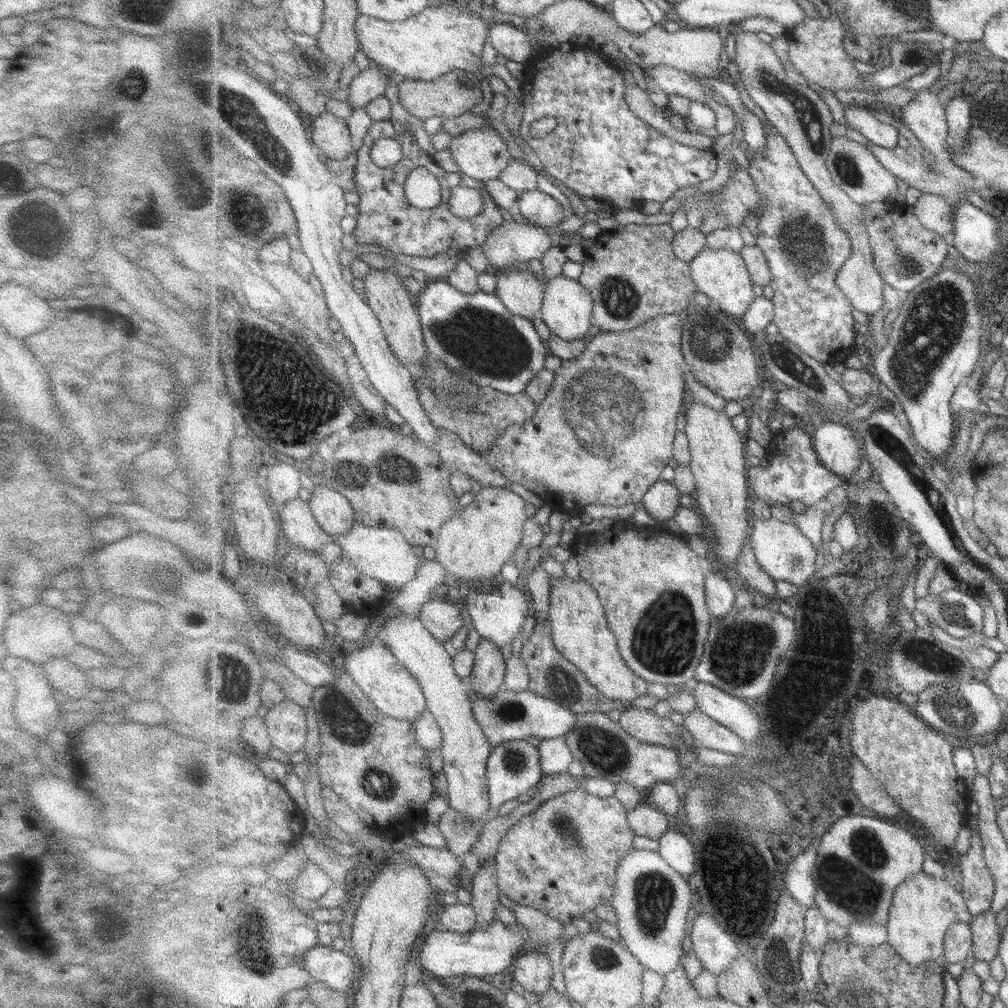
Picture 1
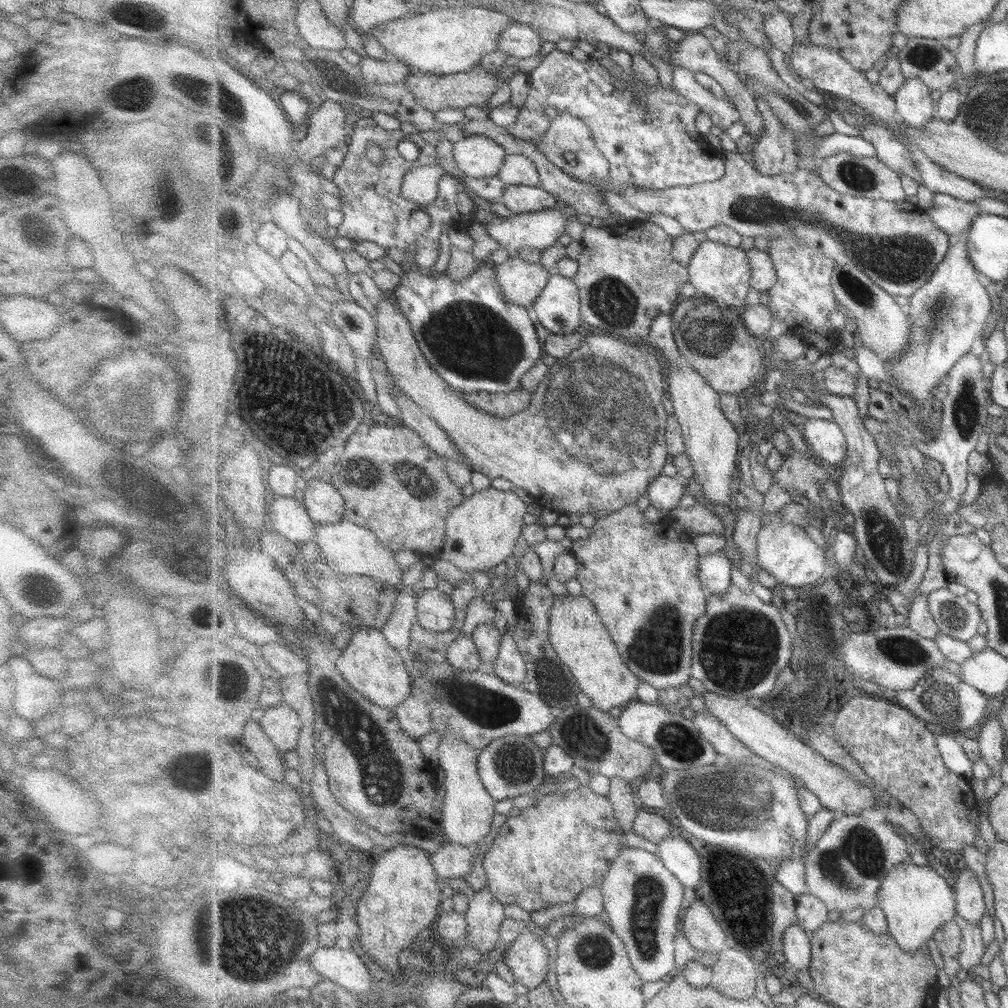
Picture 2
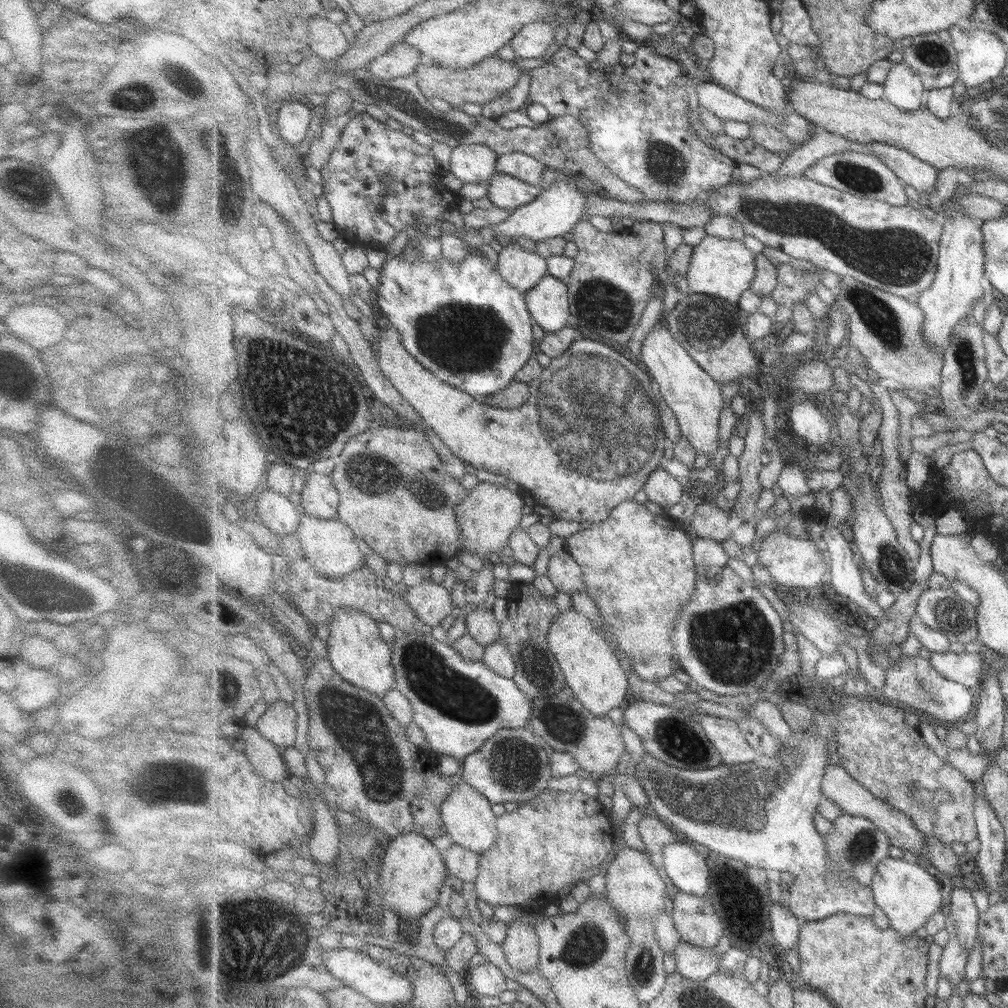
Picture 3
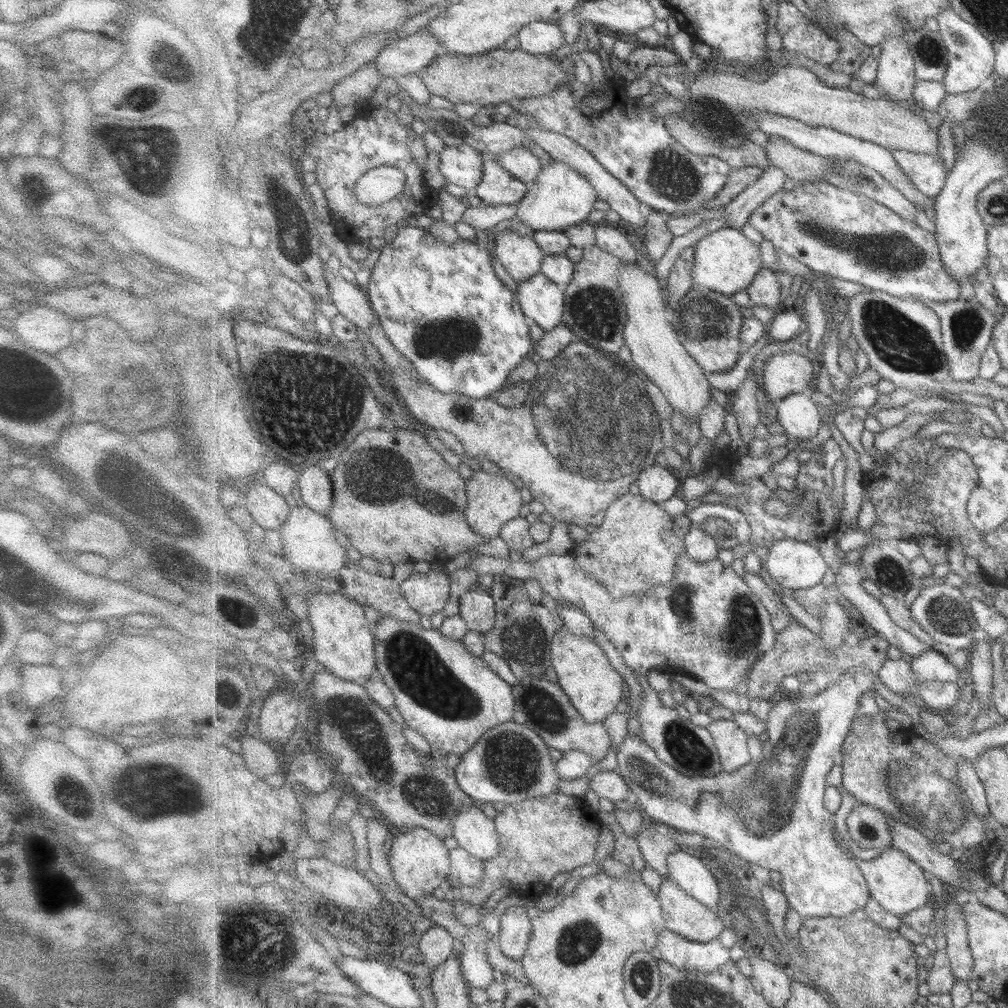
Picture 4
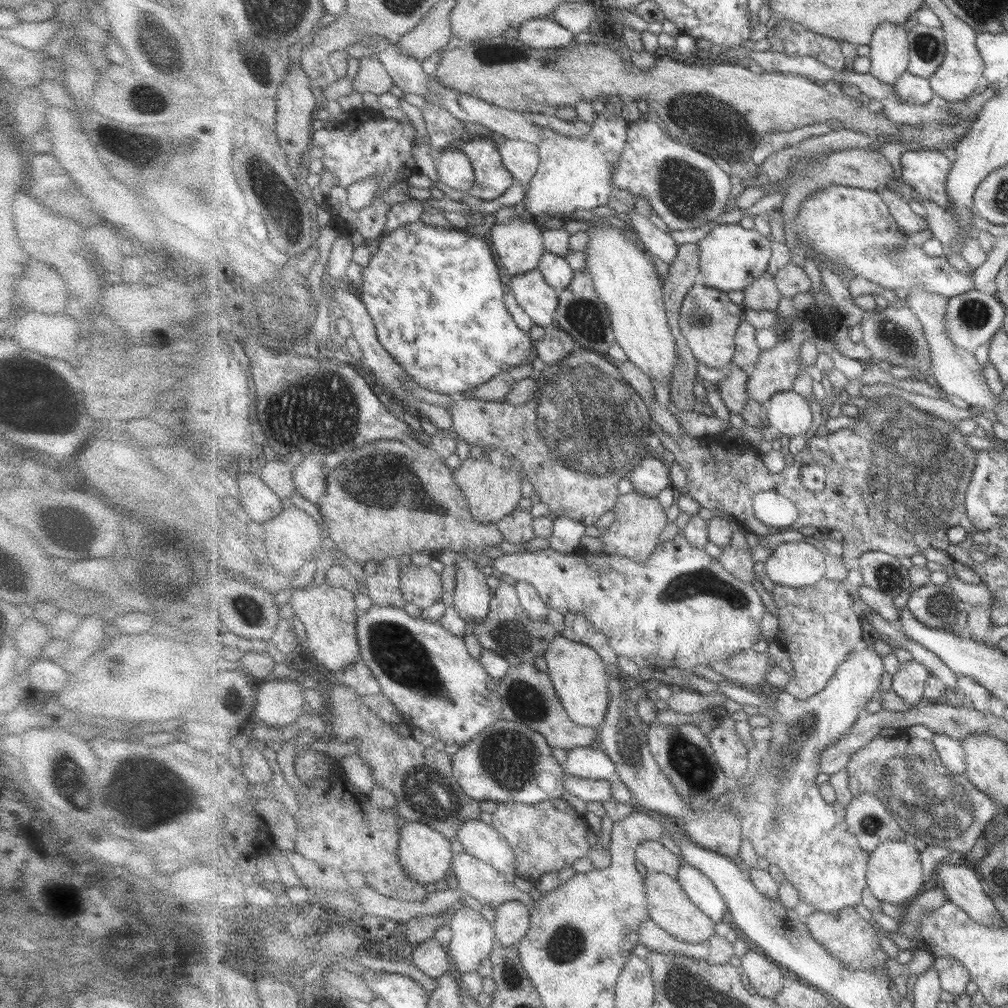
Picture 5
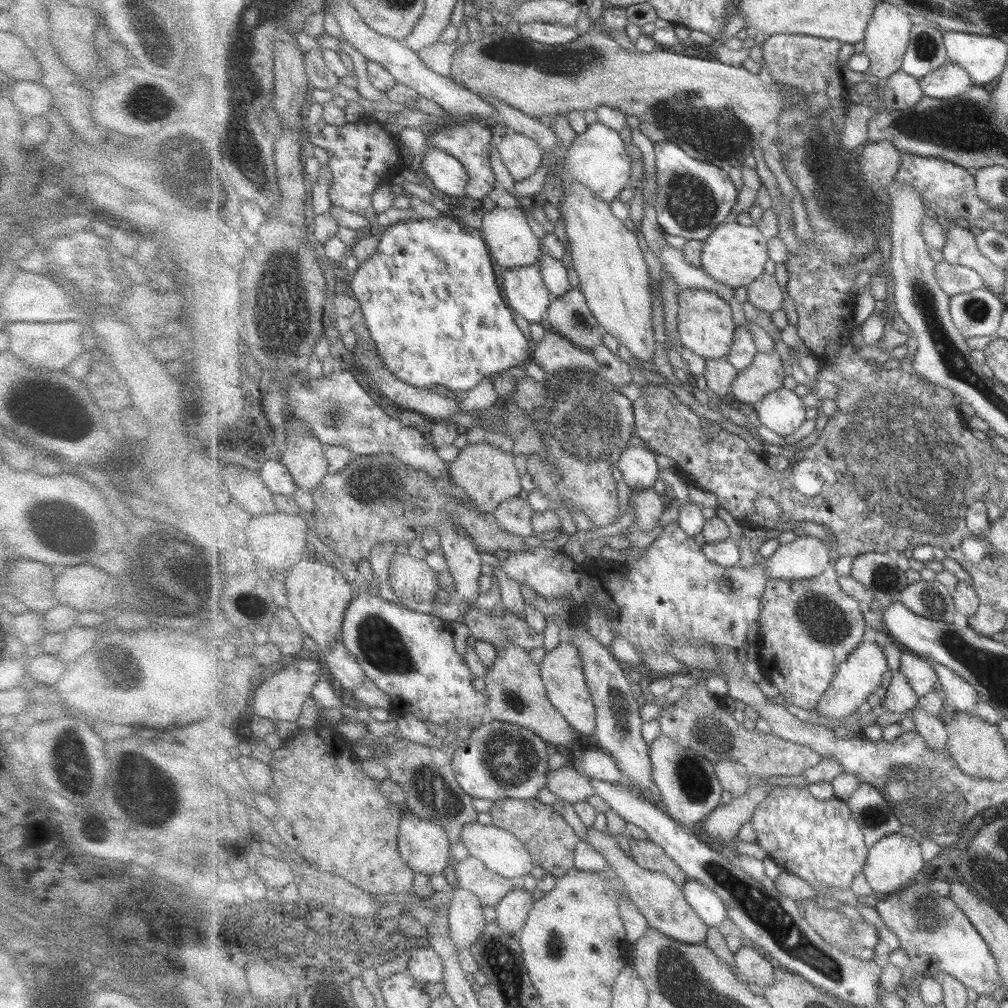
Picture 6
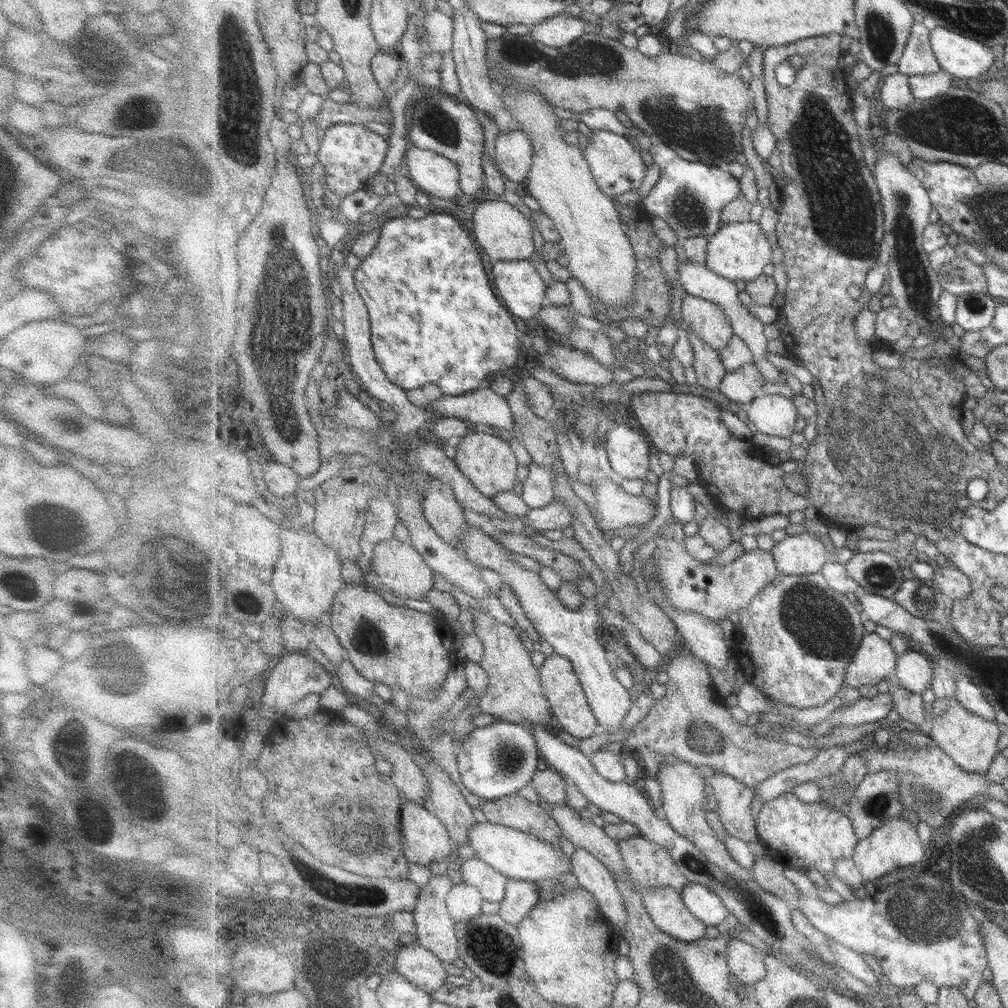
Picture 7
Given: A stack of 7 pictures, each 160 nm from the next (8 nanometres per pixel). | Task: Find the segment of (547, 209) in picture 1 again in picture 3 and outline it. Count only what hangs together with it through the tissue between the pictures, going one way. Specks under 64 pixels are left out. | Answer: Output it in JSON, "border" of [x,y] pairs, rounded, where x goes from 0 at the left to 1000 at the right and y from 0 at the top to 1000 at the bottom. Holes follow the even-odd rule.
{"border":[[[492,172],[486,179],[485,198],[490,204],[509,210],[529,200],[539,189],[537,186],[519,181],[504,173]]]}

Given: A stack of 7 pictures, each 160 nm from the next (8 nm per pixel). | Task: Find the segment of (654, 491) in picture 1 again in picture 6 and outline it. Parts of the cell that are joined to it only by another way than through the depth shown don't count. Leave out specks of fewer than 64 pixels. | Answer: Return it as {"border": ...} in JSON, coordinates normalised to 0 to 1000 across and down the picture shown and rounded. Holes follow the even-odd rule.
{"border":[[[630,440],[618,447],[611,464],[627,488],[648,485],[656,470],[650,450],[646,446],[634,446]]]}

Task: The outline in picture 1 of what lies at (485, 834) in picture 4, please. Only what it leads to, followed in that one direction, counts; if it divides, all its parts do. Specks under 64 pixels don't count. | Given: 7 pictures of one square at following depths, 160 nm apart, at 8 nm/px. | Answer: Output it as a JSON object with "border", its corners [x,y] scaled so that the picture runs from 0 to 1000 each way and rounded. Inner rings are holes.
{"border":[[[385,604],[380,606],[383,608],[383,616],[375,630],[381,634],[392,653],[395,653],[395,656],[404,662],[404,665],[407,665],[408,669],[412,670],[412,673],[415,673],[423,690],[425,704],[431,708],[439,727],[439,738],[436,746],[439,754],[440,768],[444,776],[445,800],[470,816],[481,815],[487,802],[486,776],[482,767],[484,766],[484,754],[486,754],[491,740],[483,732],[482,726],[475,720],[475,716],[471,714],[472,708],[470,698],[468,697],[468,684],[453,669],[450,662],[450,653],[446,646],[442,644],[442,641],[435,633],[432,633],[431,629],[428,629],[427,625],[424,625],[417,612],[407,614],[398,610],[392,610]]]}

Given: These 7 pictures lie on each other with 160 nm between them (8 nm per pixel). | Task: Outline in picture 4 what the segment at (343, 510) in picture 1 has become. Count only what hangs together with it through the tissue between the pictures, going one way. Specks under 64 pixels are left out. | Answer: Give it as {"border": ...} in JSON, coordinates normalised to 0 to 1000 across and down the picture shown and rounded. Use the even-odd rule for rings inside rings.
{"border":[[[309,462],[309,464],[299,466],[296,476],[298,498],[309,506],[325,512],[331,501],[331,478],[329,475],[327,468],[316,464],[316,462]]]}

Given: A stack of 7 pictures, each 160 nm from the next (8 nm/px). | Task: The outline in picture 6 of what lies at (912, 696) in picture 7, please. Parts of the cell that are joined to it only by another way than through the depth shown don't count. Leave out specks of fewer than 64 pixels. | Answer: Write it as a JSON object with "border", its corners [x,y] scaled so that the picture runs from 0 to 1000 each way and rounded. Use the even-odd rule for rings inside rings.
{"border":[[[913,697],[904,705],[910,726],[920,734],[922,740],[932,746],[940,746],[941,728],[938,718],[930,709],[925,709]]]}

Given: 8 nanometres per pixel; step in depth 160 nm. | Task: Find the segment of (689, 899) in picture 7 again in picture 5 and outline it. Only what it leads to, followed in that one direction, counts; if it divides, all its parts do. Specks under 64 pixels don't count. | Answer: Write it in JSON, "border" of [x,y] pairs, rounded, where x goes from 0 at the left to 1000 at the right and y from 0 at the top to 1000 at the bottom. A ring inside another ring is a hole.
{"border":[[[678,855],[673,865],[673,874],[677,876],[686,895],[697,903],[709,916],[715,916],[721,907],[720,892],[716,890],[709,876],[692,861]]]}

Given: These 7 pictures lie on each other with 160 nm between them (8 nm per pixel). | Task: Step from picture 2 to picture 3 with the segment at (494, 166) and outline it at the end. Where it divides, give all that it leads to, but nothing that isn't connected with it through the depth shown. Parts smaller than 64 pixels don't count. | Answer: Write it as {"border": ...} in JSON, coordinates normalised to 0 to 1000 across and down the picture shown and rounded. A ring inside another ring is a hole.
{"border":[[[475,142],[456,143],[448,147],[445,171],[463,183],[485,180],[494,167],[495,153]]]}

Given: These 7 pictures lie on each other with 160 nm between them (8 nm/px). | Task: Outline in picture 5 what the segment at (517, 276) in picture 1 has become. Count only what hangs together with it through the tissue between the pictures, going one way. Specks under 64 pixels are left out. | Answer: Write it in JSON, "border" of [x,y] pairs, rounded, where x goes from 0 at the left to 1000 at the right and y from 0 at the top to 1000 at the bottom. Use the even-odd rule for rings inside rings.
{"border":[[[517,215],[508,216],[502,220],[492,219],[486,227],[487,241],[491,247],[491,254],[497,258],[507,275],[523,272],[524,269],[533,268],[539,253],[542,251],[540,244],[540,227],[528,219],[521,219]]]}

